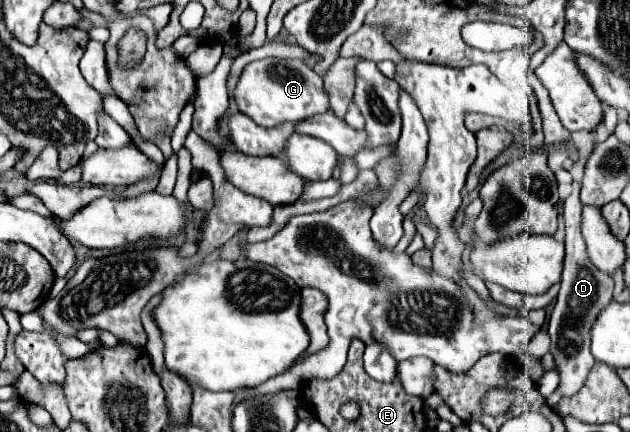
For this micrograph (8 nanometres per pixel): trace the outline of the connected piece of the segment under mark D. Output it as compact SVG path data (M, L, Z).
M574 183L574 191L562 207L562 215L566 223L566 257L564 257L564 271L562 271L562 283L560 283L562 287L548 321L548 333L552 339L550 353L554 355L554 369L560 375L560 383L554 391L556 397L576 395L584 387L584 381L594 365L594 359L590 355L590 327L596 315L600 313L600 309L612 301L612 289L614 289L612 277L604 271L598 271L586 255L586 245L580 235L582 203L578 199L578 191L580 191L580 185Z

